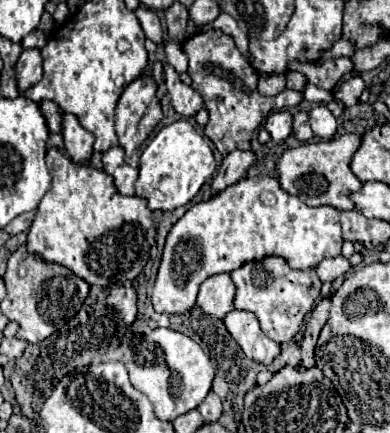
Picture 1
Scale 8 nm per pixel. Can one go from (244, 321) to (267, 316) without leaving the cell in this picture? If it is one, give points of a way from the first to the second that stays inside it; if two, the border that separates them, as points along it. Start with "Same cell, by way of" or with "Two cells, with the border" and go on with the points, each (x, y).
Two cells, with the border (235, 309), (252, 312), (258, 319), (264, 334), (270, 340), (274, 340), (274, 342), (283, 347)

